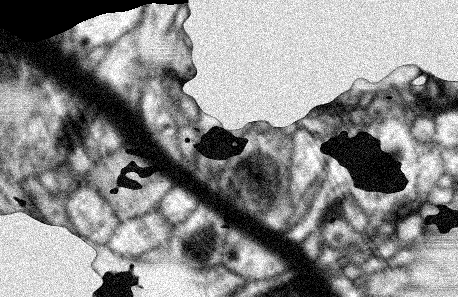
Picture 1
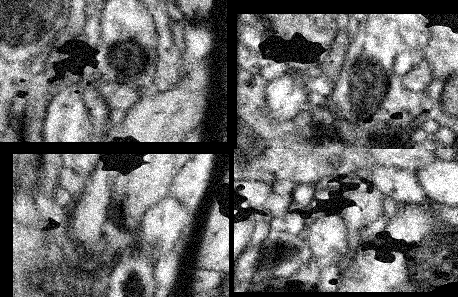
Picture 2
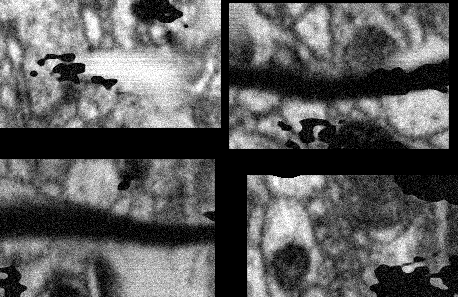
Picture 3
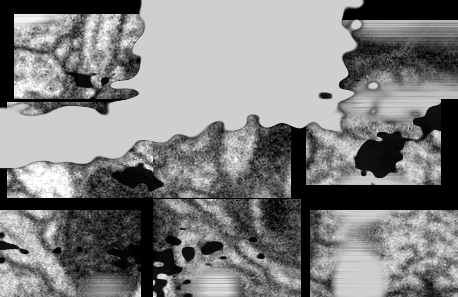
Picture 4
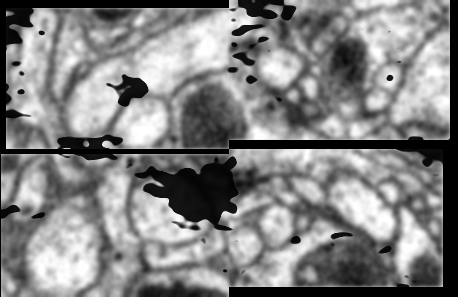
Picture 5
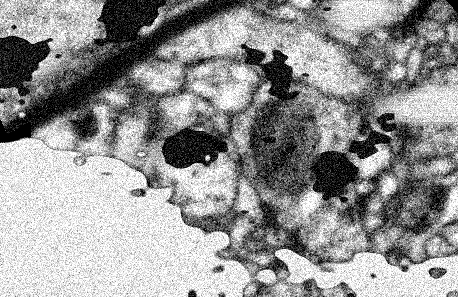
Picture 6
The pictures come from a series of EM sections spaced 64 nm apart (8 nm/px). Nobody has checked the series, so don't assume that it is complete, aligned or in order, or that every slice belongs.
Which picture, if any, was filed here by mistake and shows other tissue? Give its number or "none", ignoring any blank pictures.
4

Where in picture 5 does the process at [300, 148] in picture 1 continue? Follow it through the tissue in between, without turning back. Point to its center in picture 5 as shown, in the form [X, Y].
[280, 69]

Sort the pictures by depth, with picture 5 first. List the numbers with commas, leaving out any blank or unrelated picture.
5, 6, 2, 3, 1

